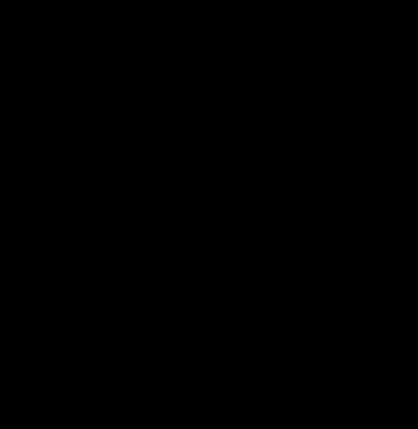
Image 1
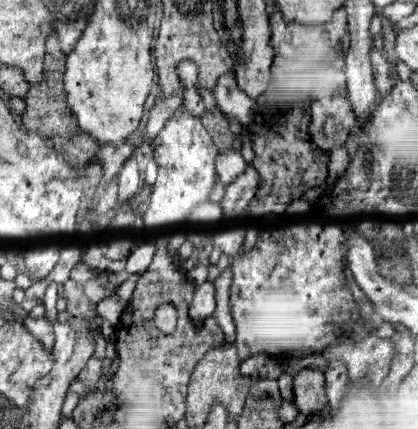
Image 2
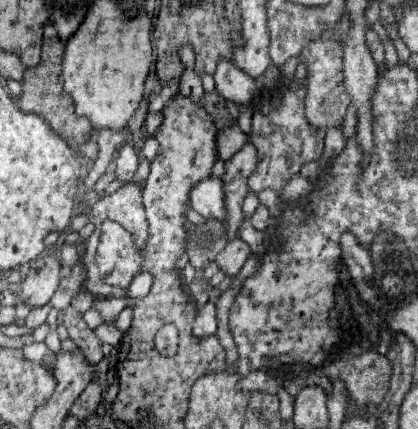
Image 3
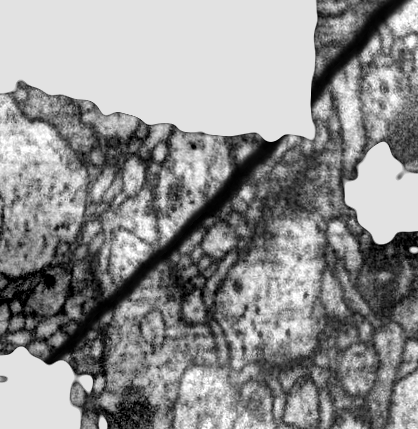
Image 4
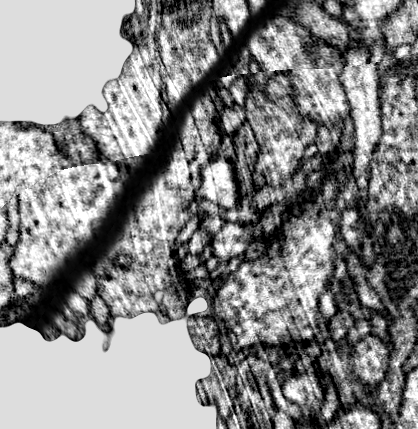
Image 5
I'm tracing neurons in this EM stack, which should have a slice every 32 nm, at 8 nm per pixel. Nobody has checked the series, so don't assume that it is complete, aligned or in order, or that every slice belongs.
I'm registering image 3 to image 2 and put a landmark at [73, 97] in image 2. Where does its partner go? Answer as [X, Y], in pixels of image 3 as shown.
[72, 81]

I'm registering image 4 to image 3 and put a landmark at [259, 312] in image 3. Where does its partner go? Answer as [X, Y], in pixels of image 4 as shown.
[248, 302]

